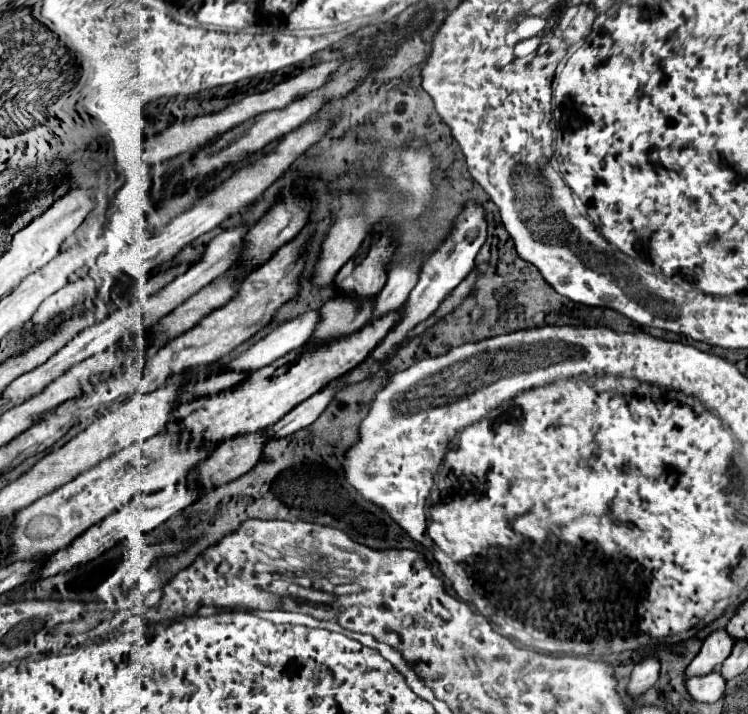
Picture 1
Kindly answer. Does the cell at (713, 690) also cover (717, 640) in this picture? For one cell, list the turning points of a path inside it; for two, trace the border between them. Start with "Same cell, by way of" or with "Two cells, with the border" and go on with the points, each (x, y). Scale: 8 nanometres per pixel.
Two cells, with the border (686, 679), (691, 679), (693, 676), (710, 675), (710, 673), (714, 671), (714, 669), (719, 668)

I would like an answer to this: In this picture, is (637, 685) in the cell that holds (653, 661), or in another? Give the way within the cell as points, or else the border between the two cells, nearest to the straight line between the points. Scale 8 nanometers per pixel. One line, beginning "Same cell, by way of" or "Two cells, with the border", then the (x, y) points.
Same cell, by way of (642, 673)

